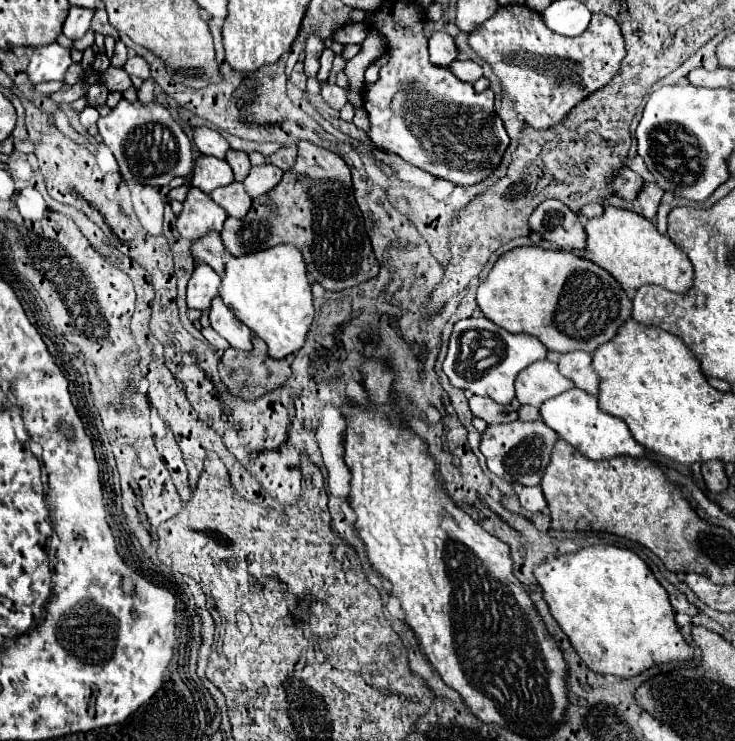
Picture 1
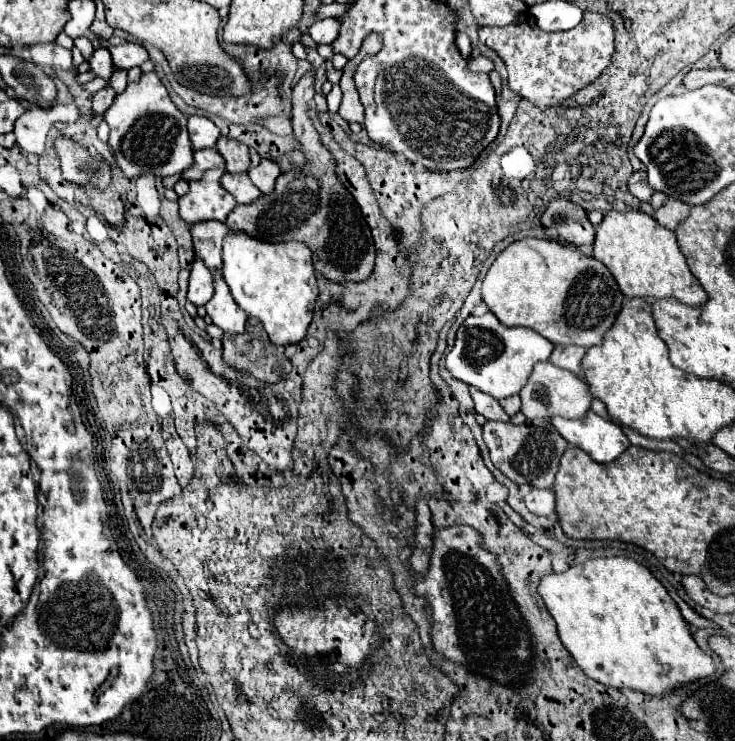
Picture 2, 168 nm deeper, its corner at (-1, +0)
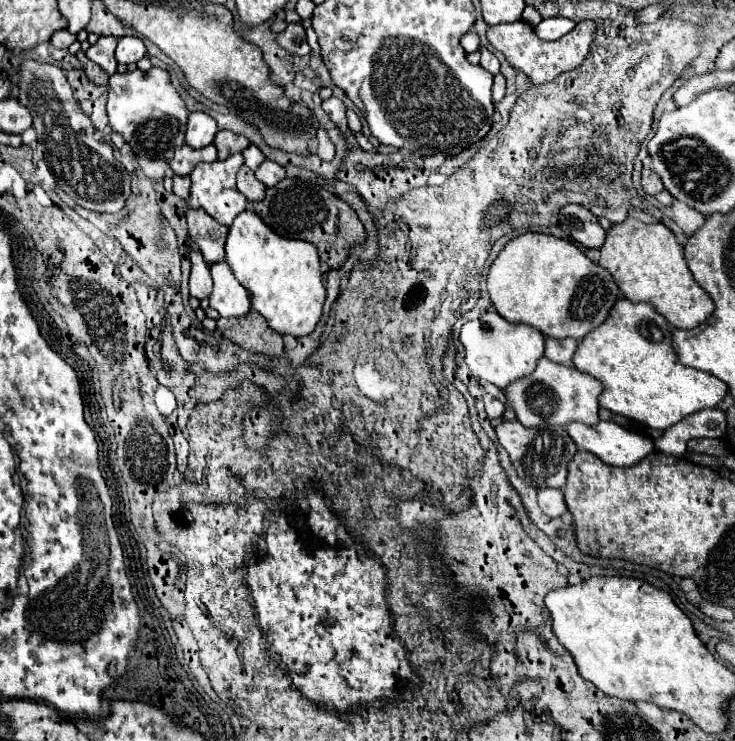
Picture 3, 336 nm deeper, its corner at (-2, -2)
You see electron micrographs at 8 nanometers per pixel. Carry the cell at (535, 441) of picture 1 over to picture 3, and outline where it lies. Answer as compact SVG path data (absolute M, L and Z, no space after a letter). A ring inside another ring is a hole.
M502 421L496 427L500 445L508 451L510 461L518 477L536 489L542 487L564 487L568 463L576 453L574 441L568 437L564 427L524 427L520 421Z

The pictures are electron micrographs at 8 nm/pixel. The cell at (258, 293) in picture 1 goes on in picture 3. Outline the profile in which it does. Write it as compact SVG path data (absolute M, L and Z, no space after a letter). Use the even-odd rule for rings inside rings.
M242 211L226 237L226 261L238 283L250 293L256 309L280 335L310 335L322 317L326 287L322 281L318 251L312 243L284 239L272 233L252 211Z

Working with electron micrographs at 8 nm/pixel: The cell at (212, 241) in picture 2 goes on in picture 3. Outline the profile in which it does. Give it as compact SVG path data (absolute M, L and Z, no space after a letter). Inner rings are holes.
M188 209L186 219L188 219L190 239L196 243L196 247L204 255L204 261L208 265L224 261L224 241L228 235L228 227L222 227L212 217L208 217L208 213L200 209L196 211Z

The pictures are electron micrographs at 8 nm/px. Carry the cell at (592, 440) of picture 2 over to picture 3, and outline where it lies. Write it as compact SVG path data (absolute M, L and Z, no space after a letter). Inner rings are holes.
M598 421L596 425L570 423L566 427L572 441L612 467L630 467L654 451L654 443L648 437L630 433L612 421Z

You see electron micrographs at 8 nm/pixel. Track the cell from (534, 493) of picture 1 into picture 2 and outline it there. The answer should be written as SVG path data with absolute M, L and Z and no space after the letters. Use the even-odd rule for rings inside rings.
M531 489L525 495L527 509L535 515L555 513L555 491L553 489Z

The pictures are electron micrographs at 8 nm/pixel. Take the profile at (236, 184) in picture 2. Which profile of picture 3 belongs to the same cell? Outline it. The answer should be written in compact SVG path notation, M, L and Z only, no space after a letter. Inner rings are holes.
M242 165L238 171L238 191L248 201L262 201L266 185L254 177L254 171L250 171L246 165Z

